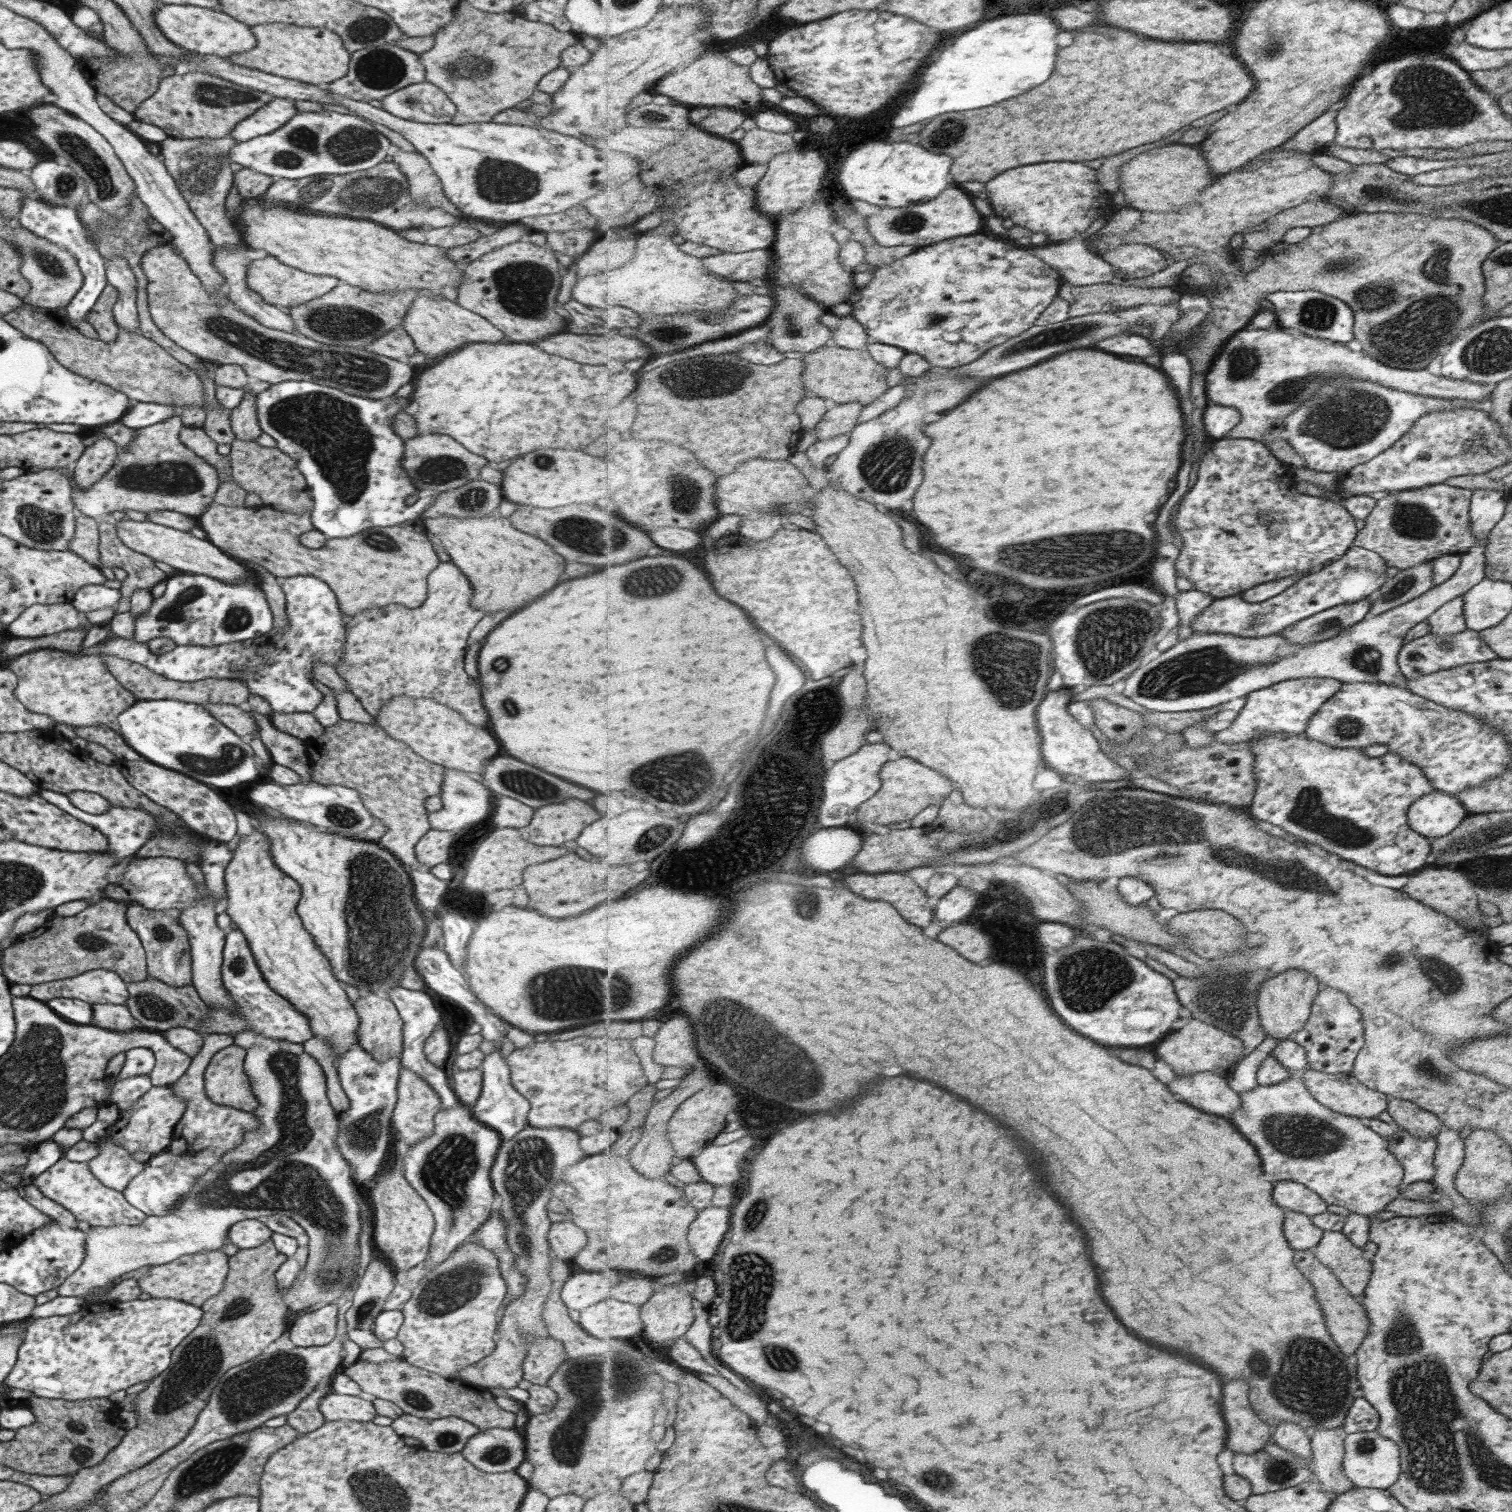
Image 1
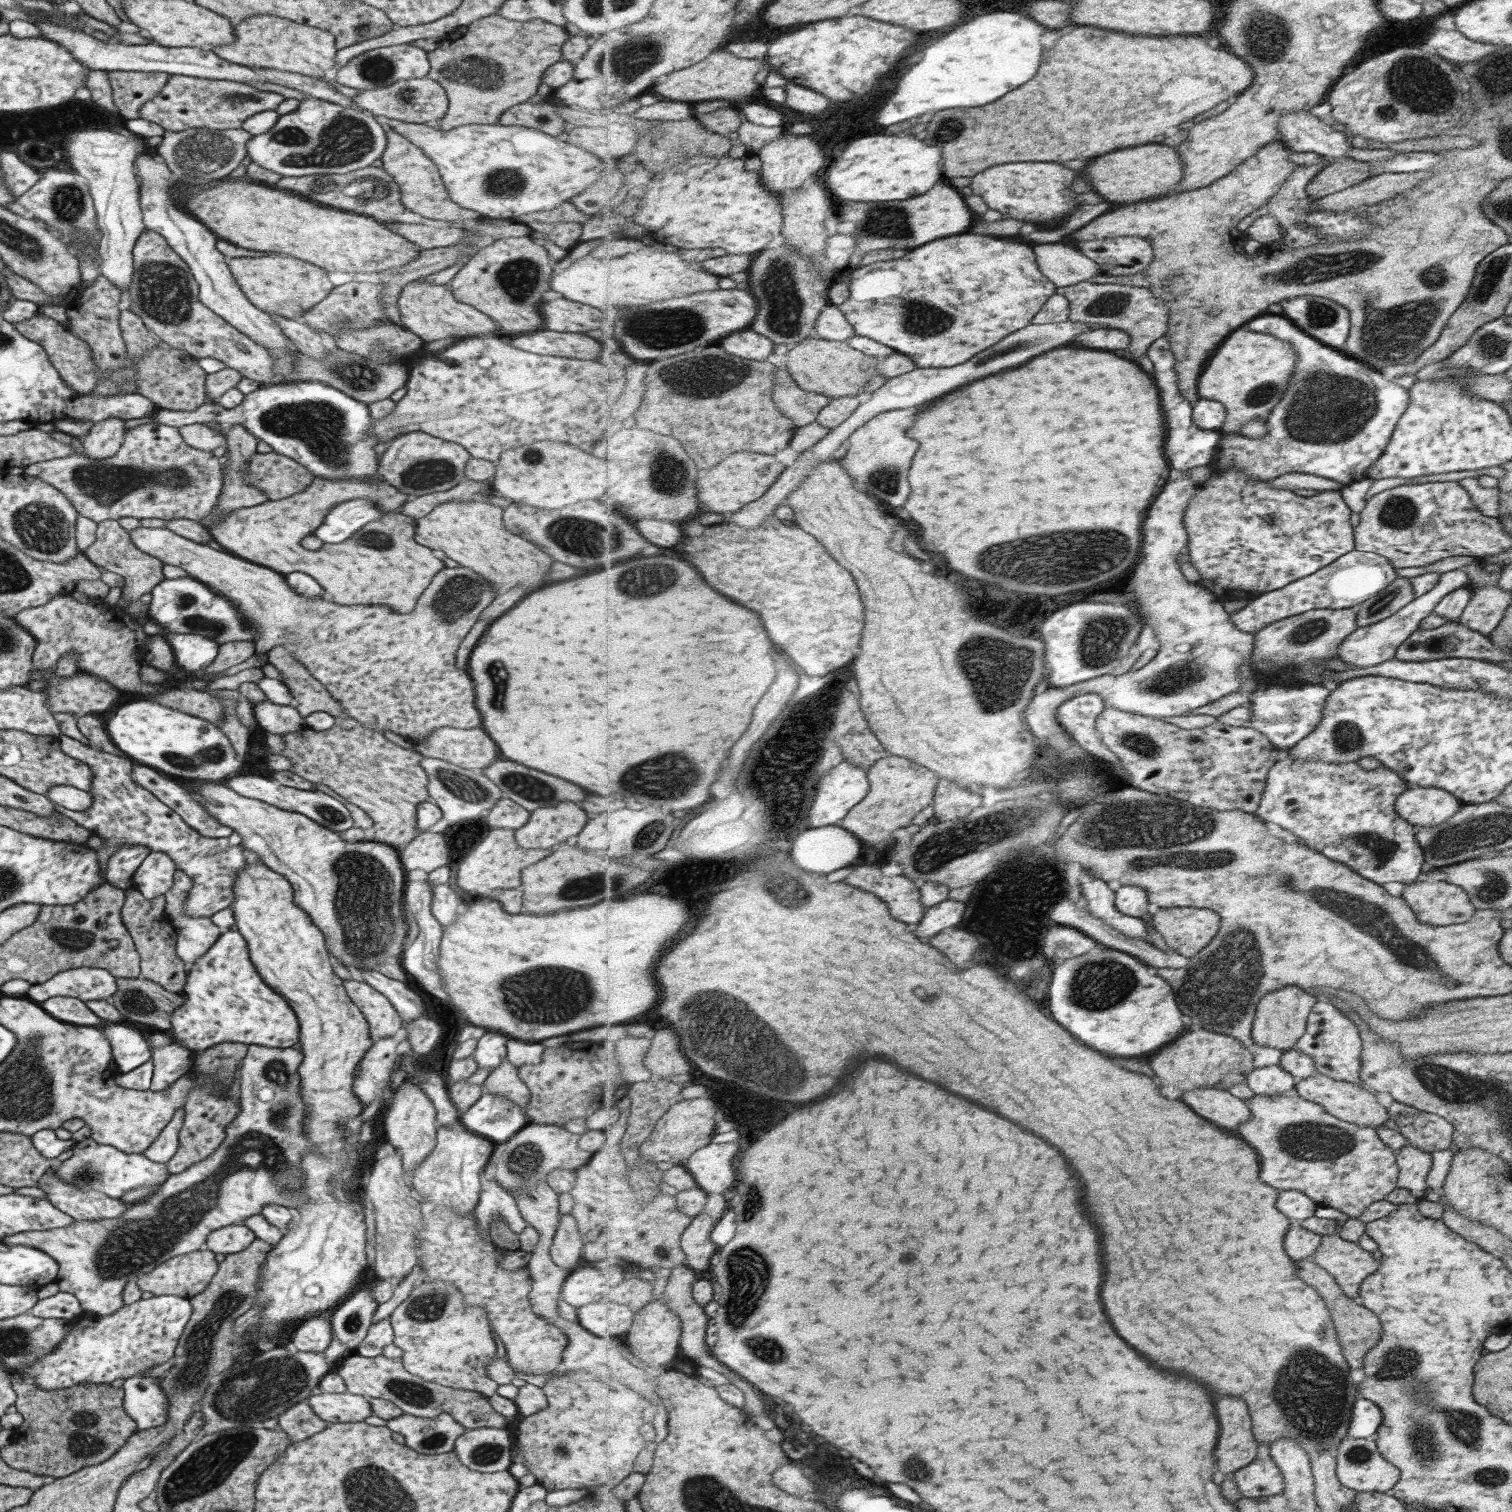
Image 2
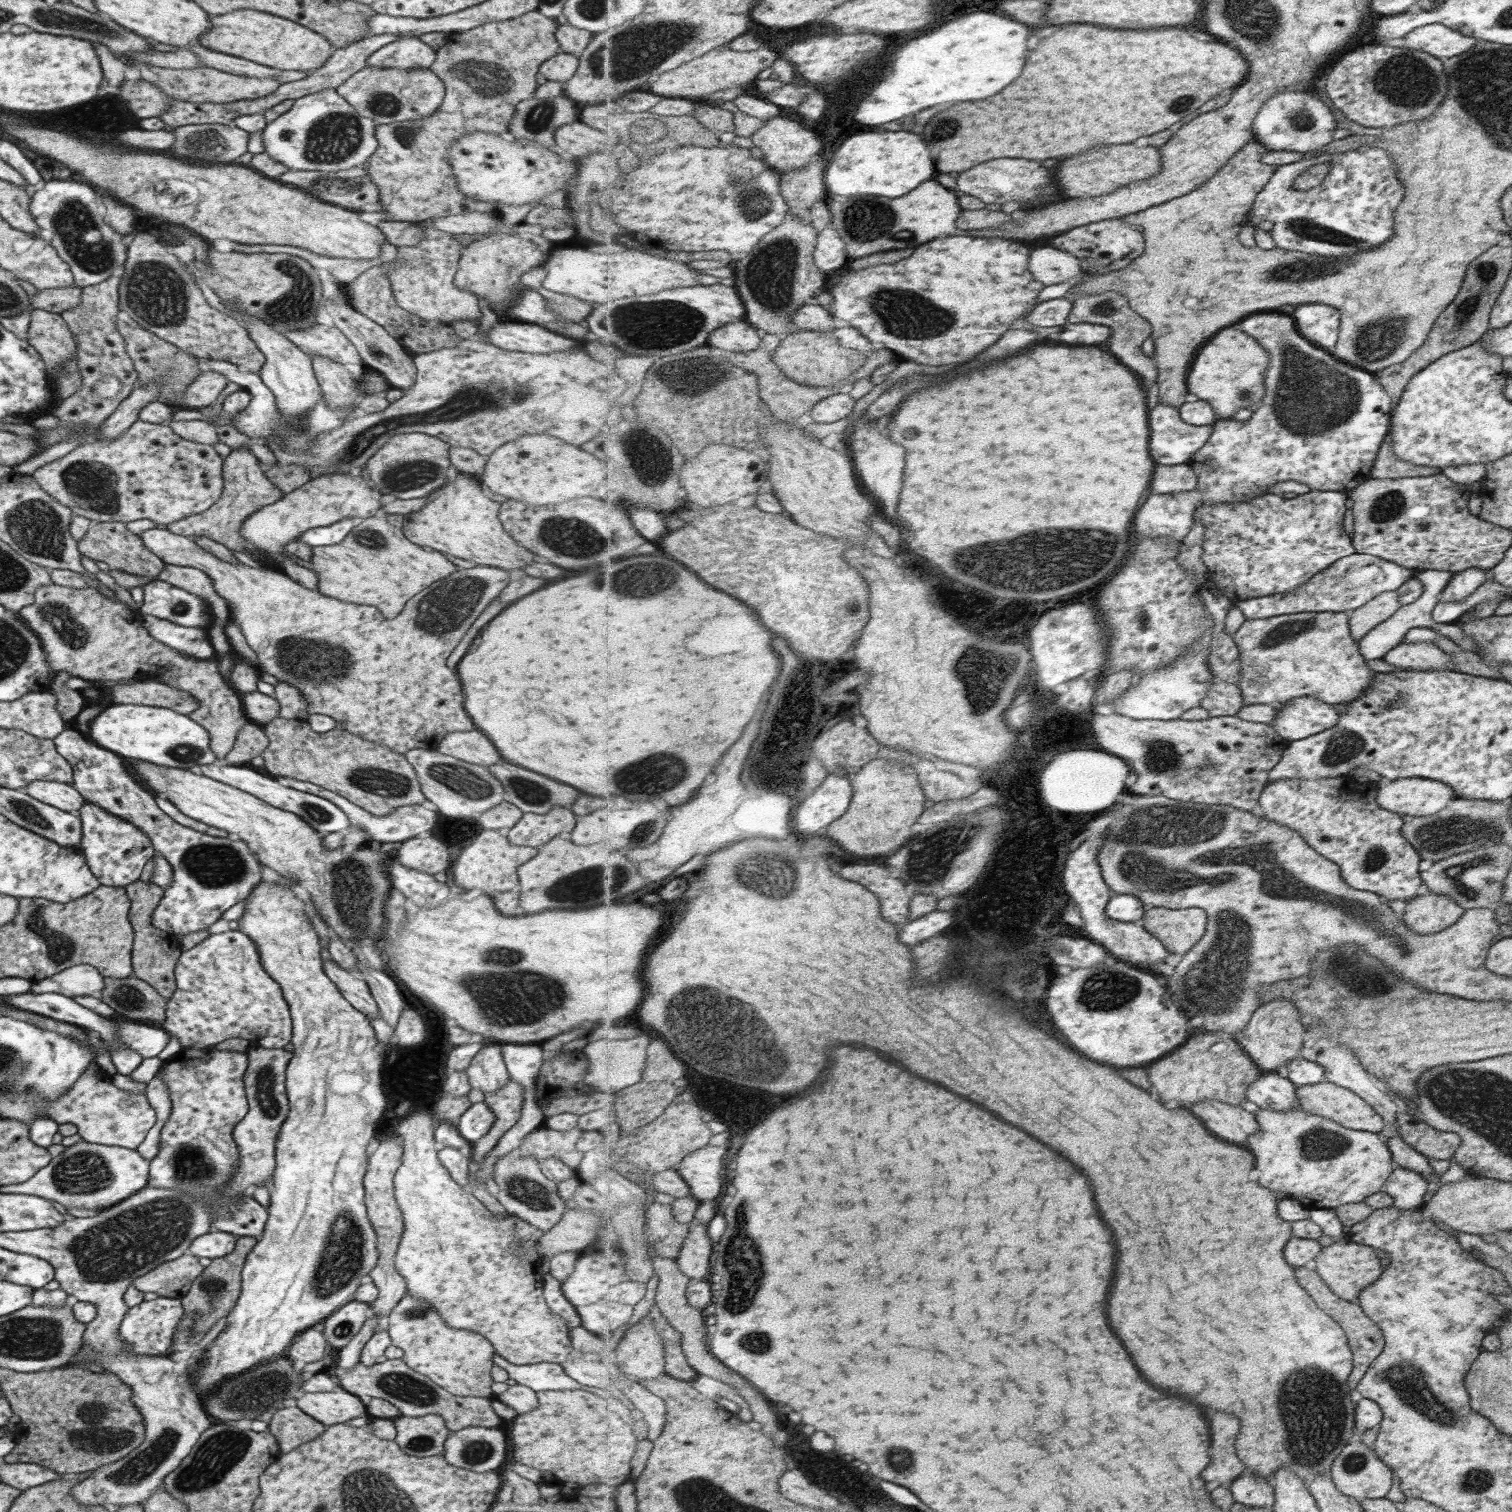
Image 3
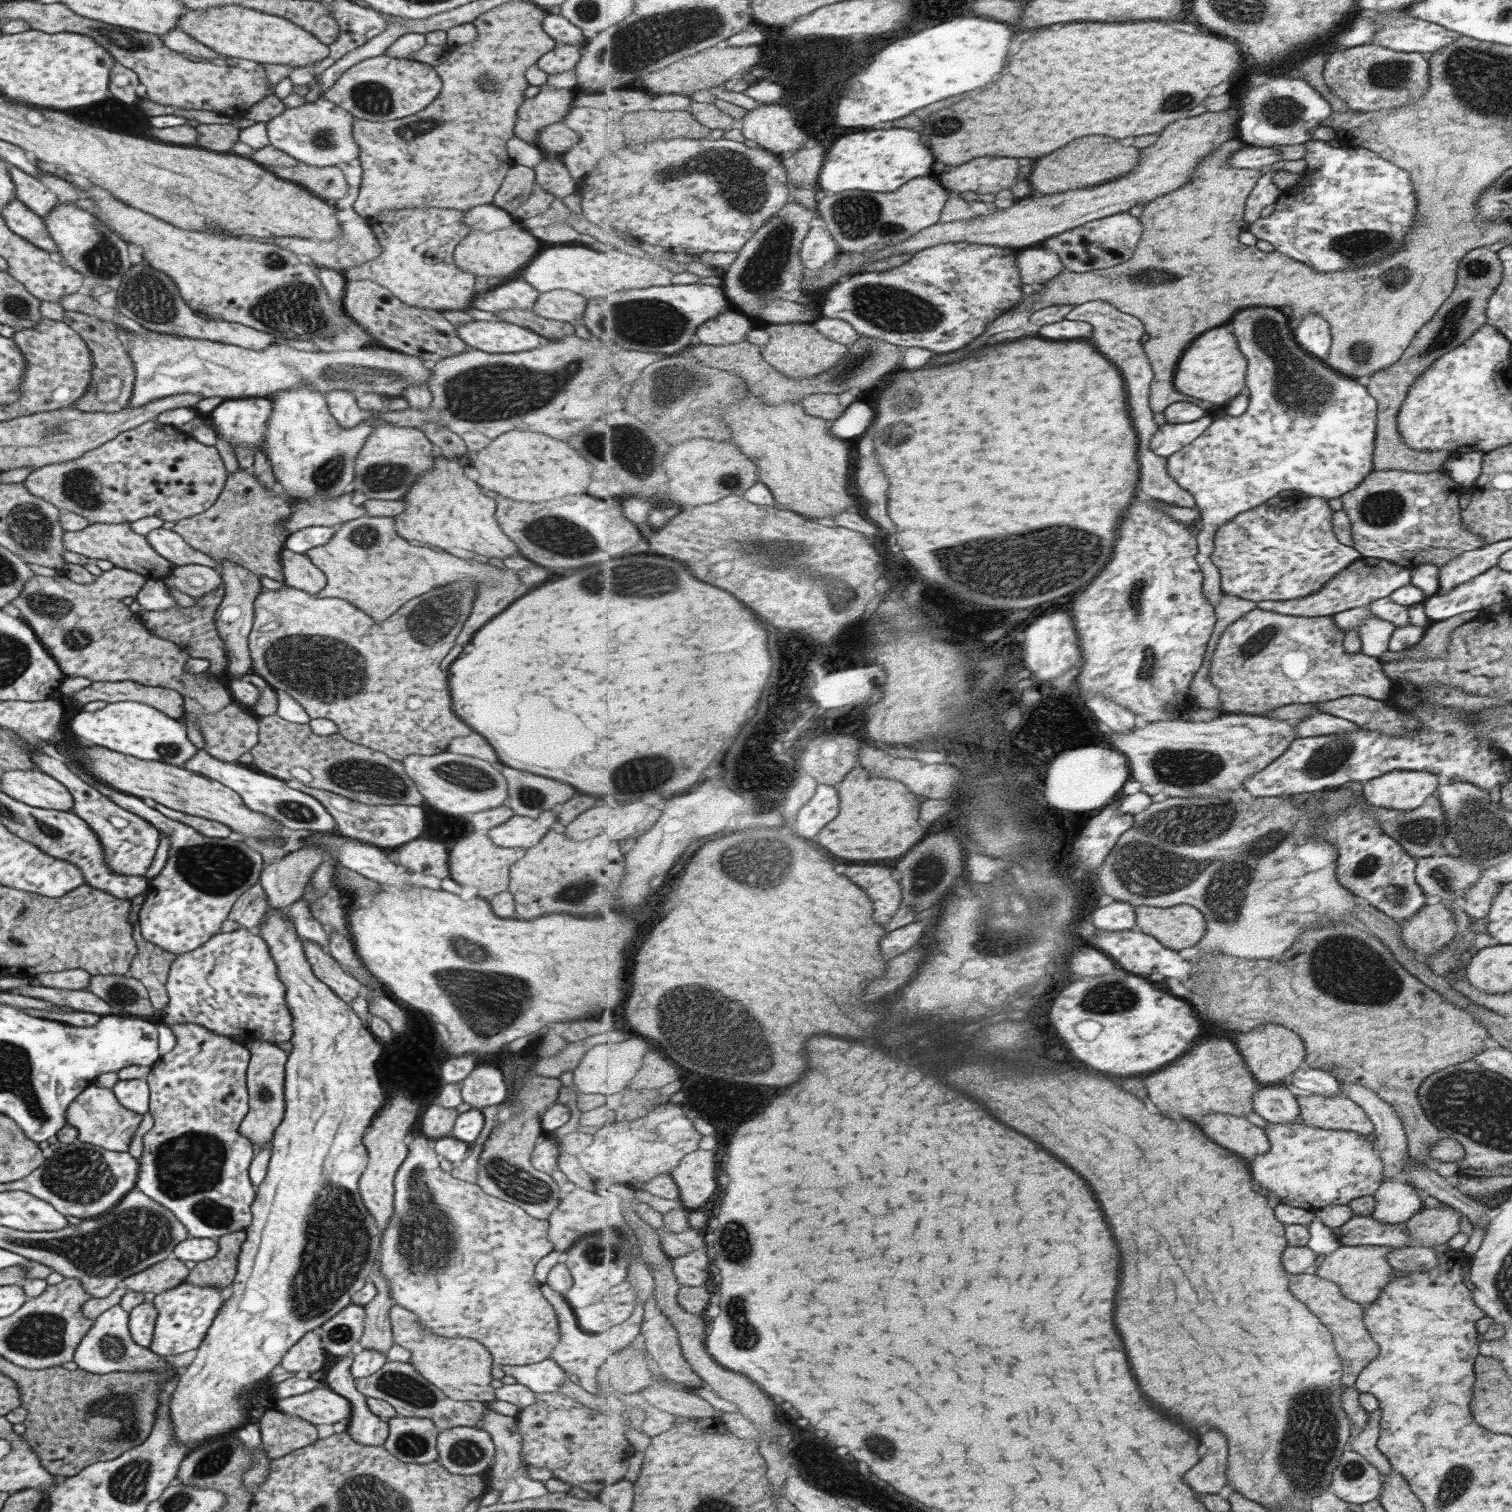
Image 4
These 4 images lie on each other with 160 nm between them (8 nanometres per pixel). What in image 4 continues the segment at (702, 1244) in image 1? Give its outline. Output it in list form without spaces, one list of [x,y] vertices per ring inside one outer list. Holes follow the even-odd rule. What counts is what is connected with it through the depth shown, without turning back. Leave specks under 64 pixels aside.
[[[701,1248],[674,1259],[674,1274],[685,1287],[703,1287],[711,1278],[709,1265],[712,1263],[705,1248]]]

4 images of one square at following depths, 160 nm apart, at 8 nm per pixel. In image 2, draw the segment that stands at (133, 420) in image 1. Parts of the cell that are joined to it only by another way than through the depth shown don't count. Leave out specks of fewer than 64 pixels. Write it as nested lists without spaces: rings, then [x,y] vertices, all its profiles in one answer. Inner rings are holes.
[[[299,381],[295,383],[273,383],[258,386],[255,391],[248,393],[243,400],[227,410],[218,404],[207,404],[204,402],[199,408],[191,412],[172,411],[157,406],[151,415],[153,423],[165,424],[176,429],[183,425],[204,422],[217,422],[225,426],[241,425],[249,431],[257,440],[267,443],[272,450],[280,455],[292,458],[295,462],[302,464],[314,478],[328,478],[339,480],[344,478],[358,478],[358,480],[381,480],[378,473],[377,454],[375,453],[376,440],[366,435],[368,428],[372,427],[373,419],[368,416],[366,403],[353,400],[350,396],[343,394],[318,381]]]

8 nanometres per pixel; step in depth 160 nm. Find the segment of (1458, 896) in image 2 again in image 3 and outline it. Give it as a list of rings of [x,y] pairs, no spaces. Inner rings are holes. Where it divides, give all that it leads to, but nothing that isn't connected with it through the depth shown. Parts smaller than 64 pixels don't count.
[[[1428,890],[1421,896],[1406,900],[1402,922],[1413,932],[1426,935],[1451,927],[1464,910],[1450,896]]]

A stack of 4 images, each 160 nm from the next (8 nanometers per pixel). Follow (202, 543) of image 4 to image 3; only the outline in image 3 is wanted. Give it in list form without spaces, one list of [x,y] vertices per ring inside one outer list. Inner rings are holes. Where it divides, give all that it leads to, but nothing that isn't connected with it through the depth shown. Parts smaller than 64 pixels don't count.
[[[248,447],[231,449],[228,455],[222,460],[222,491],[219,498],[211,504],[205,512],[192,515],[181,520],[169,523],[166,529],[194,540],[198,536],[206,536],[211,540],[225,545],[227,550],[242,552],[250,556],[254,561],[265,568],[274,568],[262,556],[250,546],[250,544],[240,535],[240,526],[247,516],[257,512],[258,508],[274,503],[283,496],[280,490],[263,474],[259,468],[260,463],[252,455]]]

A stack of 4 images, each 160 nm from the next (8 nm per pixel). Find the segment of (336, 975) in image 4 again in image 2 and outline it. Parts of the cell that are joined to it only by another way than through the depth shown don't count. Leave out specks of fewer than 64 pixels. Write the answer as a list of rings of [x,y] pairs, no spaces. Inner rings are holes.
[[[342,980],[342,985],[351,1003],[364,1016],[373,1042],[384,1036],[400,1035],[403,1022],[382,994],[365,982]]]

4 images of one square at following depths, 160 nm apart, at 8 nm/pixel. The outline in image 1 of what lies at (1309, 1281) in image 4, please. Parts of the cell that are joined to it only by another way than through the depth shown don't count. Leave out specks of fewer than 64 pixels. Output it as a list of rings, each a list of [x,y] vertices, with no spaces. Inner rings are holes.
[[[1310,1251],[1295,1252],[1295,1264],[1299,1264],[1299,1268],[1303,1268],[1303,1276],[1307,1276],[1307,1280],[1311,1280],[1311,1284],[1315,1284],[1314,1292],[1319,1292],[1318,1303],[1323,1304],[1323,1312],[1327,1312],[1326,1328],[1331,1328],[1334,1343],[1339,1345],[1343,1353],[1348,1355],[1354,1353],[1369,1330],[1367,1328],[1368,1320],[1361,1302],[1351,1296],[1342,1287],[1342,1283],[1335,1280],[1335,1274],[1327,1272],[1327,1267],[1322,1265]]]

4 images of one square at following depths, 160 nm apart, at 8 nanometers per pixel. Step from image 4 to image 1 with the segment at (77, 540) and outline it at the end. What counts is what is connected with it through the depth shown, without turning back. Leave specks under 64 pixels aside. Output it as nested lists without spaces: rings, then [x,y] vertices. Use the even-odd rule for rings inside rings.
[[[108,519],[98,522],[98,551],[100,569],[119,567],[126,572],[118,591],[120,601],[116,612],[127,612],[130,608],[130,596],[136,588],[151,589],[158,582],[166,580],[167,575],[154,565],[148,556],[127,548],[116,535],[114,523]]]

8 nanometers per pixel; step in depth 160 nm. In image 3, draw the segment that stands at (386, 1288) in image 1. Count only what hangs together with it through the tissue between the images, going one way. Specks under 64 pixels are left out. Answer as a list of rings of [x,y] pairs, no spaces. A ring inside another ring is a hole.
[[[351,1301],[323,1320],[322,1336],[330,1348],[340,1349],[359,1332],[369,1316],[368,1303]]]

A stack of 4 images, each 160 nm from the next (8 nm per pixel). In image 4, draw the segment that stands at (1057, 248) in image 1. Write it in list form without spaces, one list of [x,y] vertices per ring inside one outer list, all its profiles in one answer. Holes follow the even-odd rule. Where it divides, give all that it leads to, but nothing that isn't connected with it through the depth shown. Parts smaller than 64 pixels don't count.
[[[1031,248],[1019,254],[1019,268],[1025,286],[1035,287],[1053,281],[1055,277],[1066,271],[1061,256],[1043,248]]]

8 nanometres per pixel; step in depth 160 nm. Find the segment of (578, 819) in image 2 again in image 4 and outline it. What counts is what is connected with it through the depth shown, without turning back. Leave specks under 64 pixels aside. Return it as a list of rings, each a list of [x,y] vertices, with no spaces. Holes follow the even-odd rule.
[[[554,811],[540,812],[537,818],[521,818],[511,816],[503,824],[498,824],[487,832],[493,844],[505,846],[505,848],[531,848],[537,844],[537,840],[543,838],[543,834],[555,824]]]

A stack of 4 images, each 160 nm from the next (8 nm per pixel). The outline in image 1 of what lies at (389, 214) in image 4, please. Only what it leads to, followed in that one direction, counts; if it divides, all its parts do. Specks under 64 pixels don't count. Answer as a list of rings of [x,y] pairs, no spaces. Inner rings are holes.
[[[418,294],[415,296],[411,305],[409,305],[409,309],[407,309],[407,313],[405,313],[401,326],[411,337],[416,351],[426,354],[426,364],[433,364],[433,362],[436,362],[443,356],[453,353],[469,343],[503,342],[504,336],[500,330],[493,328],[491,323],[488,320],[485,320],[482,316],[461,308],[461,306],[458,306],[453,299],[447,300],[442,298],[441,295],[432,296],[427,294]]]

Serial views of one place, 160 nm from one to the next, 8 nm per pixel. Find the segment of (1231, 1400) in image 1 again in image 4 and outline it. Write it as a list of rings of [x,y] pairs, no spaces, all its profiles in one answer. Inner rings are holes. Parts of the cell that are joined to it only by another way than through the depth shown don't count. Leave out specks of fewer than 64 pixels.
[[[1211,1428],[1203,1436],[1203,1444],[1199,1454],[1203,1456],[1201,1464],[1193,1466],[1185,1480],[1193,1486],[1196,1493],[1217,1494],[1221,1488],[1225,1488],[1227,1480],[1227,1466],[1229,1466],[1229,1446],[1227,1436],[1219,1432],[1217,1428]]]

